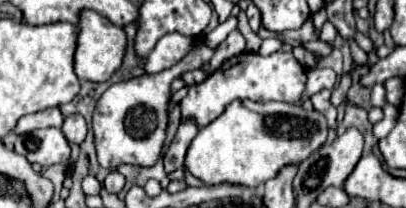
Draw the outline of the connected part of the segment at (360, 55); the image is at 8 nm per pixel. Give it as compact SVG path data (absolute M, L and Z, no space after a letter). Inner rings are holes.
M353 38L347 39L347 43L350 45L353 60L364 66L367 63L367 53L358 46Z

